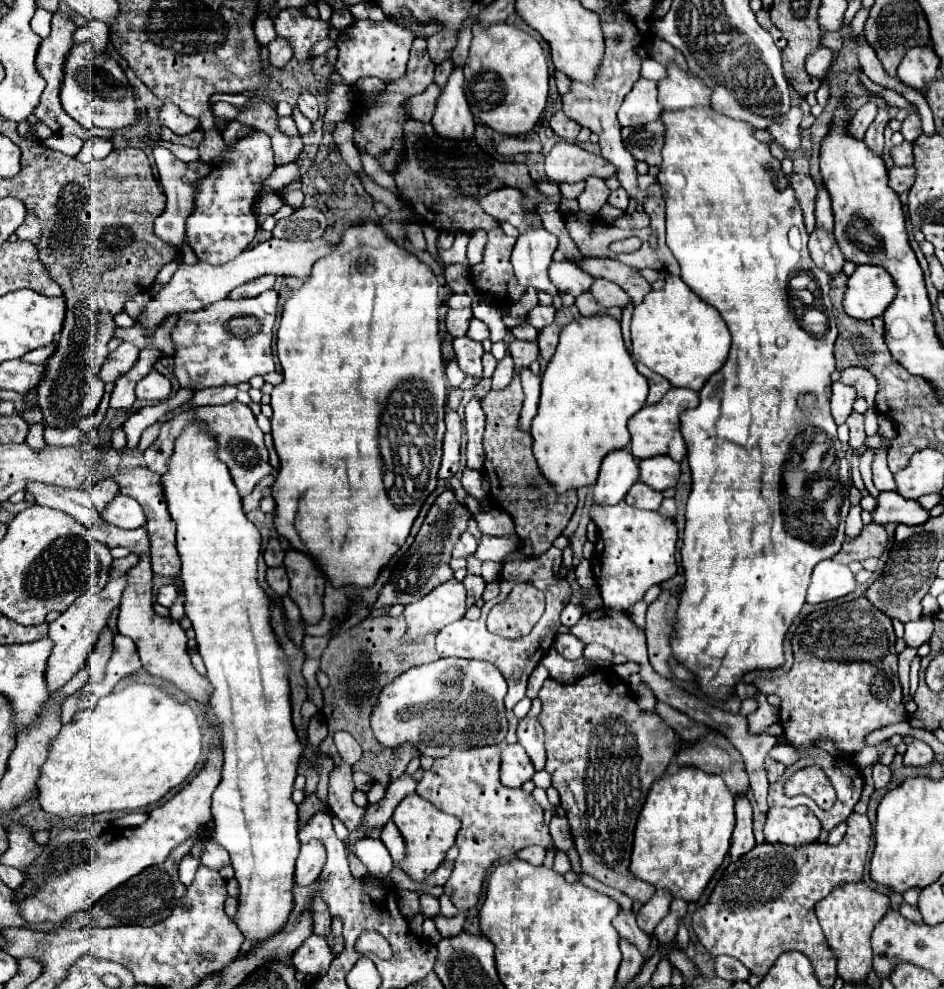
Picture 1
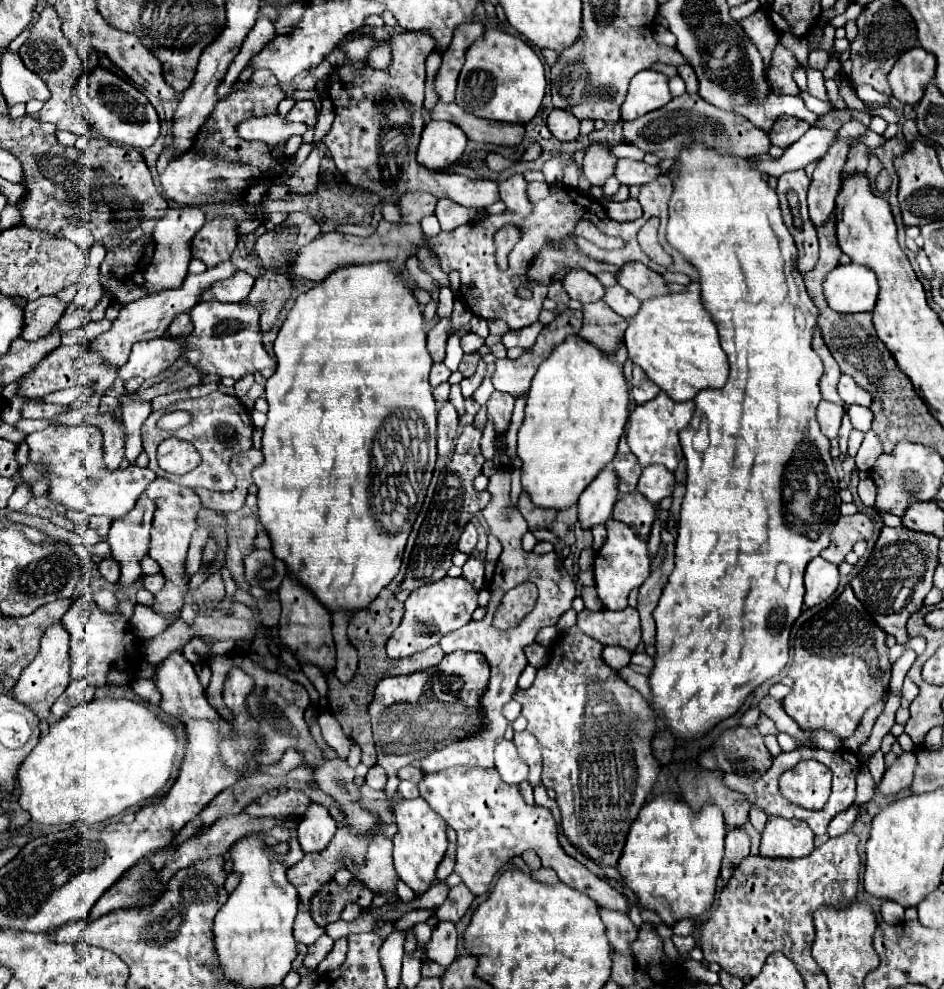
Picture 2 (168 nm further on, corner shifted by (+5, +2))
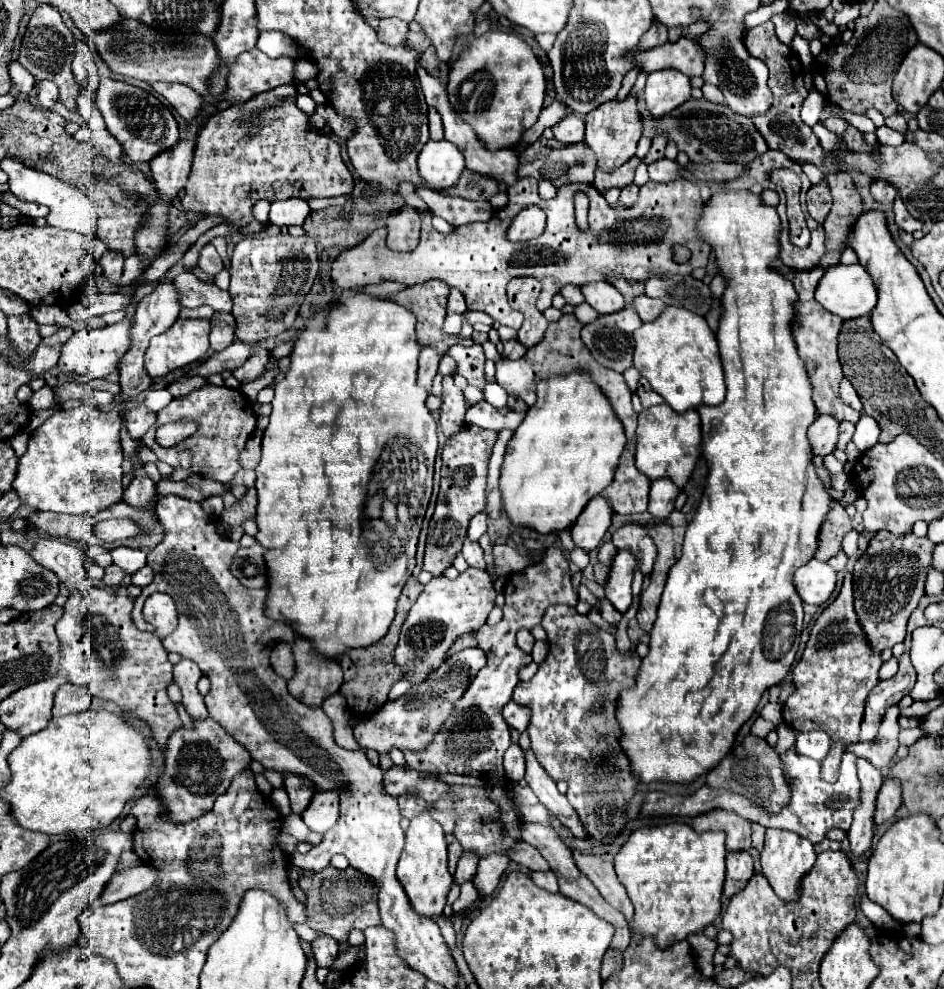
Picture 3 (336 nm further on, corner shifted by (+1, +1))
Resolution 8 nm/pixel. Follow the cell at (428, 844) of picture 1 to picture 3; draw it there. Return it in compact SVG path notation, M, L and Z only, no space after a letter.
M424 809L420 815L410 819L410 827L406 831L406 845L402 857L398 861L396 877L408 895L408 901L416 915L420 917L436 917L442 915L446 907L446 895L454 877L448 873L448 855L446 855L446 835L442 825L432 819L430 809Z

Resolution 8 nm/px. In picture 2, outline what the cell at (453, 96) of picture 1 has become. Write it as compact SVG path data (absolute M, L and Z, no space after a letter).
M430 120L424 126L418 146L418 162L432 170L454 164L462 158L466 142L468 138L460 126L444 120Z

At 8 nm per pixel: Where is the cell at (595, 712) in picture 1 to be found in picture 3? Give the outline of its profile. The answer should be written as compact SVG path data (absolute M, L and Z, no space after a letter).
M550 605L542 627L548 633L550 653L530 681L516 685L512 699L532 709L528 735L538 763L554 781L568 783L566 797L590 837L610 843L626 825L622 809L638 785L618 745L620 729L614 709L618 693L634 685L640 657L636 651L620 653L612 633L602 631L570 605Z

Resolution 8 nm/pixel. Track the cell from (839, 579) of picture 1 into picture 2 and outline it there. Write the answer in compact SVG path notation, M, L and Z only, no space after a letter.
M814 558L808 568L806 568L806 576L804 576L804 584L806 584L806 596L804 596L804 604L808 608L828 600L836 590L838 590L838 582L840 582L840 572L836 564L826 562L824 558Z

